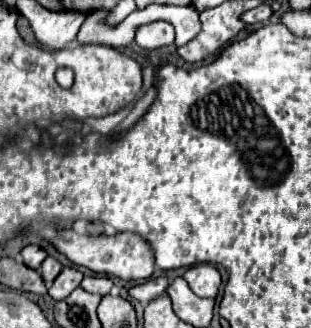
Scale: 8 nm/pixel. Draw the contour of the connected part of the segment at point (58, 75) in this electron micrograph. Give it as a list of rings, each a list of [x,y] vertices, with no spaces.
[[[60,67],[55,73],[55,78],[60,86],[69,88],[73,84],[74,73],[70,69],[66,69],[66,67]]]

